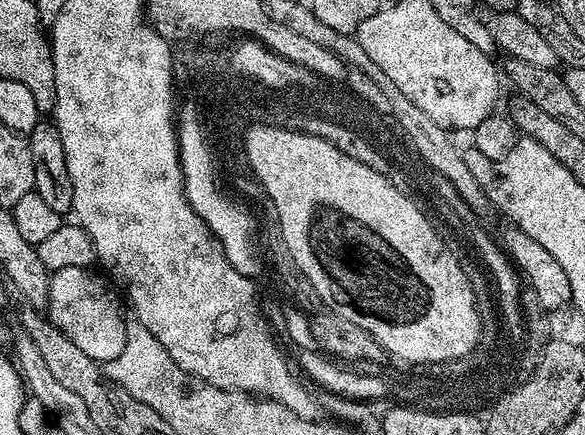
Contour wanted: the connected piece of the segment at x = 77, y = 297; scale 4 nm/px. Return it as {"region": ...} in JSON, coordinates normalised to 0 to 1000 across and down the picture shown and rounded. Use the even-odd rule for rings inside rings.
{"region":[[[109,614],[104,621],[85,632],[87,667],[84,669],[84,706],[80,724],[85,726],[89,740],[103,756],[97,756],[109,775],[116,777],[135,805],[156,821],[157,828],[171,837],[181,837],[203,821],[212,798],[215,795],[215,749],[219,745],[217,726],[210,722],[210,708],[198,671],[166,630],[159,628],[157,618],[138,614]]]}

